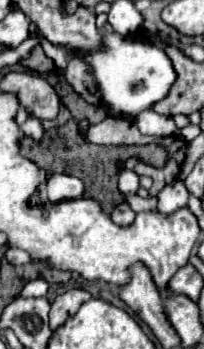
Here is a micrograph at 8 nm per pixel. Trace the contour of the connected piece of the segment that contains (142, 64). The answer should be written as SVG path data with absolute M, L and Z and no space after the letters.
M116 32L104 34L104 44L108 50L104 52L94 52L86 58L90 64L100 90L102 90L102 100L110 106L112 116L120 118L134 118L142 110L150 108L154 102L162 100L176 80L176 72L172 70L172 64L168 56L154 44L148 42L136 42L130 38L120 38Z

